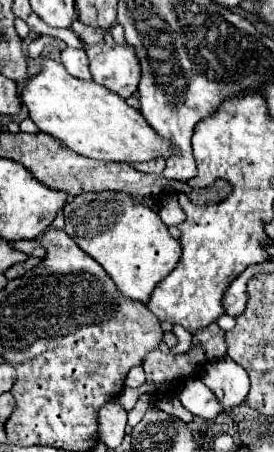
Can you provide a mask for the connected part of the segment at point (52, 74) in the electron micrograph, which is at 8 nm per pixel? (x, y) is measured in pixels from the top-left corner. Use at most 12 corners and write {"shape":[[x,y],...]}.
{"shape":[[56,58],[22,100],[80,156],[136,164],[174,144]]}

